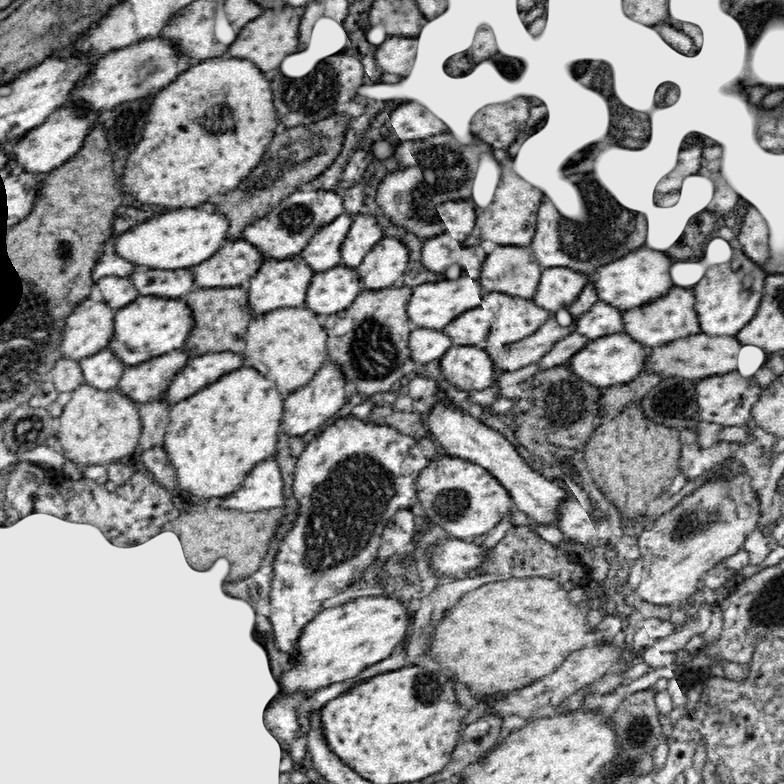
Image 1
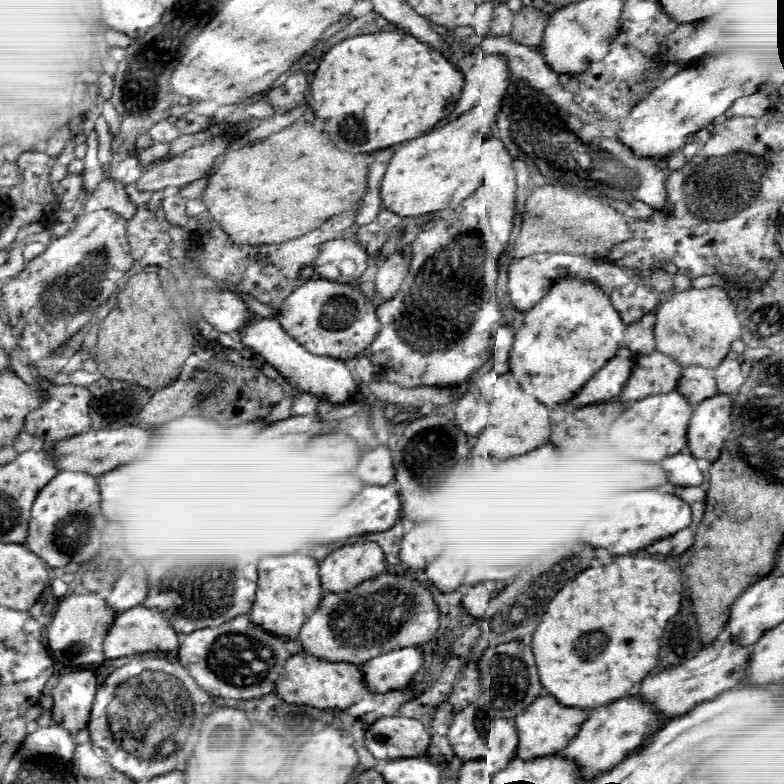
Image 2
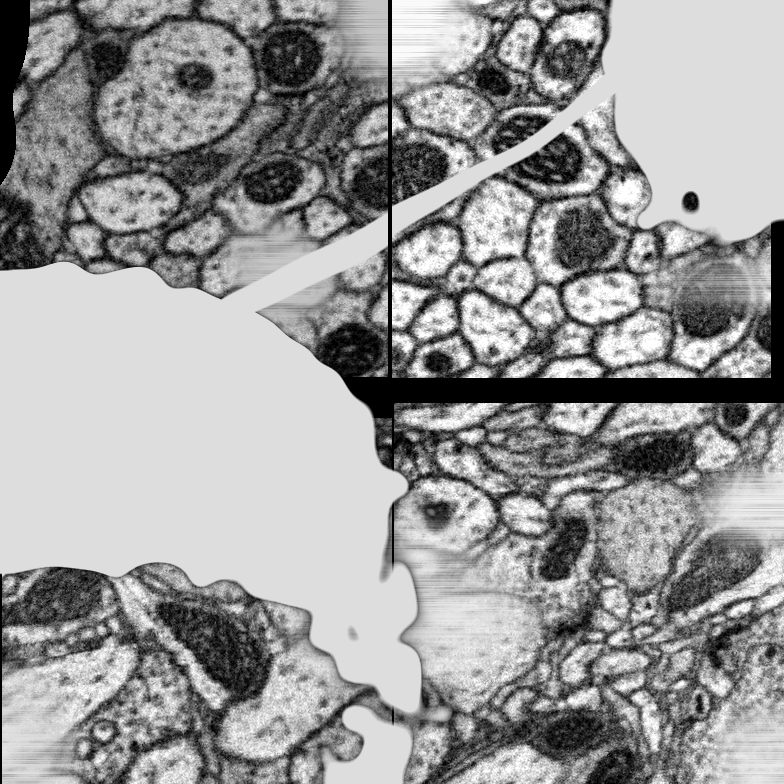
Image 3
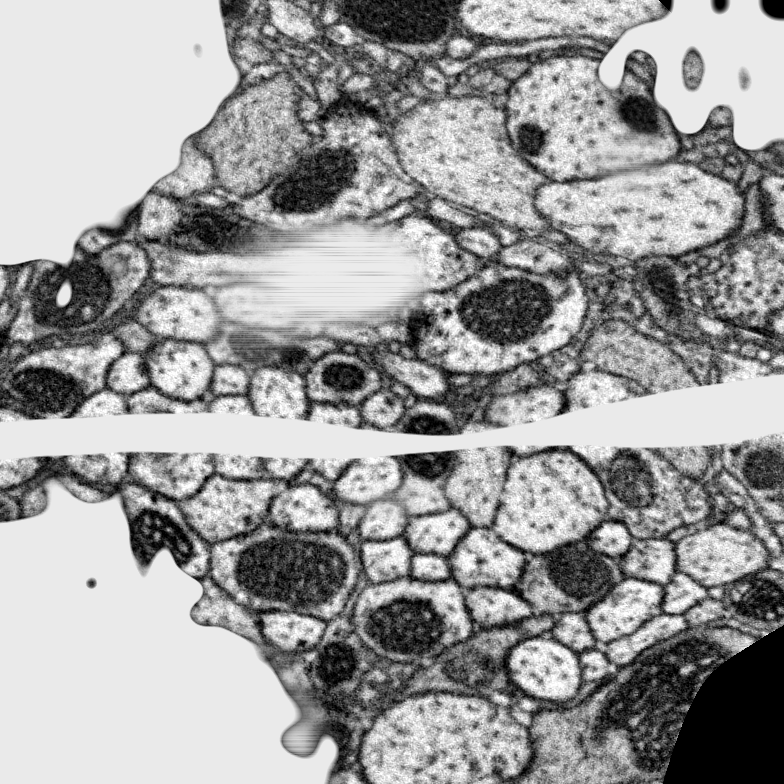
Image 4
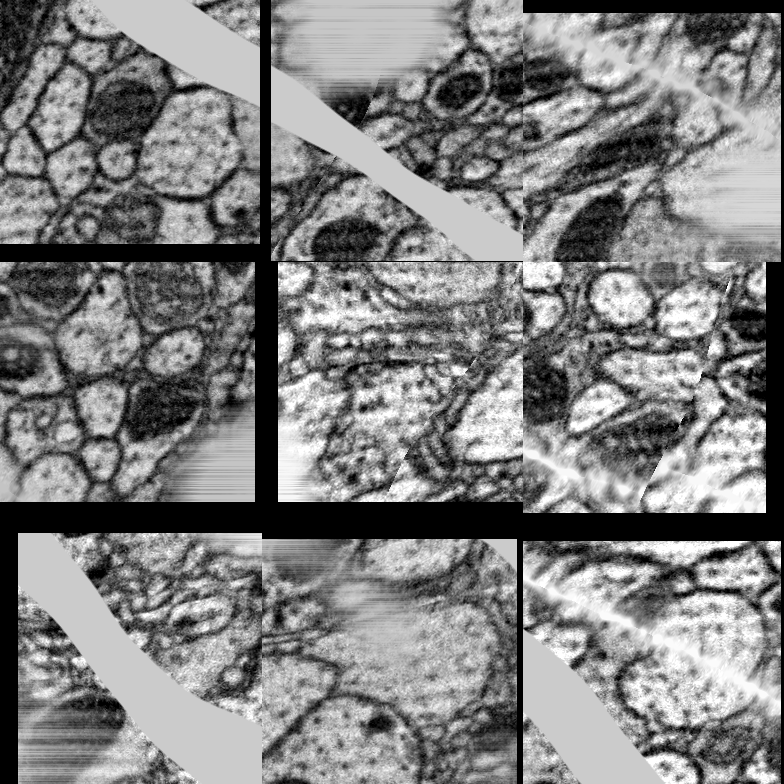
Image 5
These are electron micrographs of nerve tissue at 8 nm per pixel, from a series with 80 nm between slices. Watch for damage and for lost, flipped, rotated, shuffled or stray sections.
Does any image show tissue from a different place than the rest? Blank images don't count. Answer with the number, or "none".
none

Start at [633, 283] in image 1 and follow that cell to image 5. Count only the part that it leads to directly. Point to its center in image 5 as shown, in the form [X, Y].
[56, 487]

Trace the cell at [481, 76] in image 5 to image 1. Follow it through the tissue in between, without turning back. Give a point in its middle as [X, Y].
[471, 369]

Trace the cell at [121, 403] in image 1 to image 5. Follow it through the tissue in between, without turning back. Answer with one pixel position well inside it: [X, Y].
[10, 222]

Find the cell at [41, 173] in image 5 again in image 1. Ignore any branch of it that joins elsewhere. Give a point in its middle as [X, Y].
[104, 369]

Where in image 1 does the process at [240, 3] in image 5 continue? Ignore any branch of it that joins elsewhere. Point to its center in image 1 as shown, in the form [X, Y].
[284, 283]

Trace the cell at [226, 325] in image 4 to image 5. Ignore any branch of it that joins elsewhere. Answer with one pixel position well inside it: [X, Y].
[542, 75]

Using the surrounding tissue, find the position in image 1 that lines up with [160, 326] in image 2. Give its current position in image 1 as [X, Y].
[614, 480]

